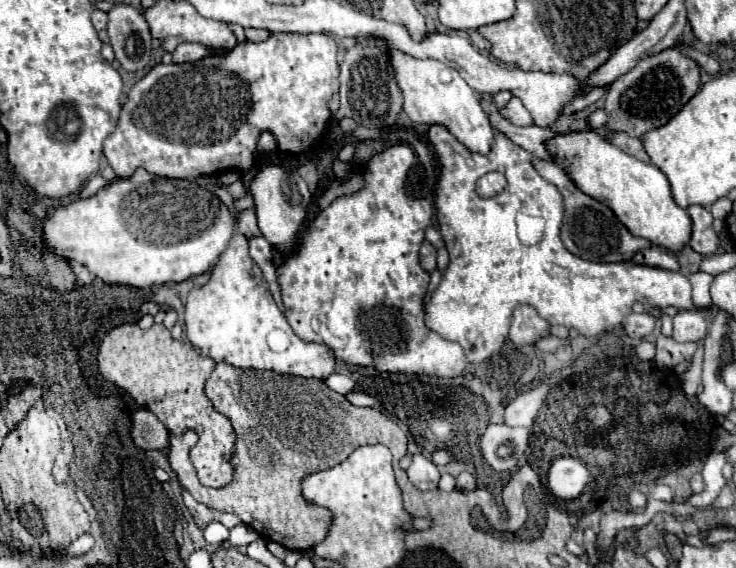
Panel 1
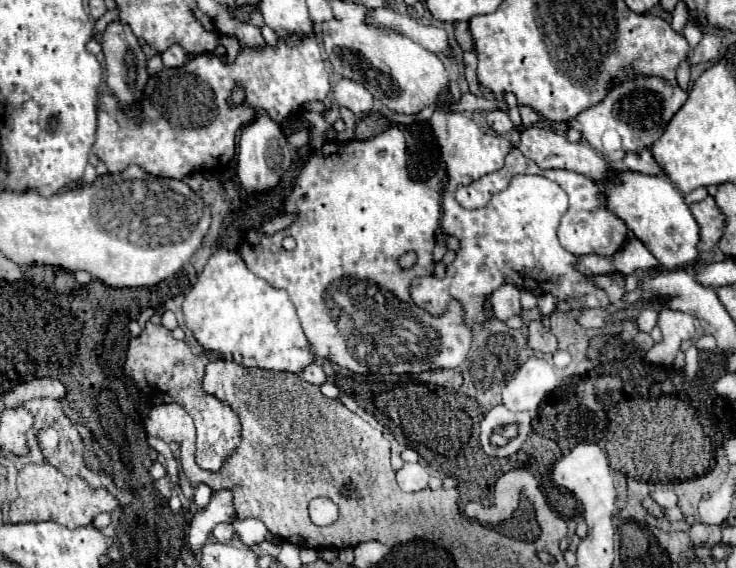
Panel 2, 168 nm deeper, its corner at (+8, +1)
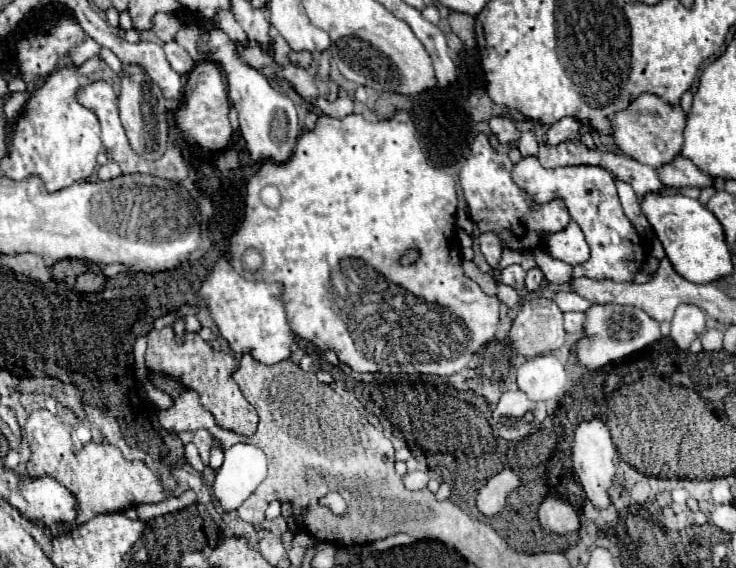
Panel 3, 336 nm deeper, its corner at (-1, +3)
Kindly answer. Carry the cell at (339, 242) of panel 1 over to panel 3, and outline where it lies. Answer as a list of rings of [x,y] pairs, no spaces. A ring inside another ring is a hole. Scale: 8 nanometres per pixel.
[[[405,111],[396,112],[389,119],[382,121],[368,121],[360,113],[350,113],[342,119],[330,117],[330,115],[320,115],[314,129],[304,131],[298,141],[292,157],[284,163],[276,161],[264,161],[258,173],[250,179],[248,183],[248,195],[246,195],[246,219],[238,233],[230,239],[230,253],[234,245],[234,269],[240,277],[244,279],[254,279],[254,281],[266,281],[266,283],[282,283],[282,301],[286,307],[286,321],[292,327],[292,331],[314,343],[320,349],[332,349],[338,359],[346,365],[350,365],[354,371],[380,371],[380,373],[432,373],[432,375],[452,375],[468,365],[472,355],[494,337],[498,319],[500,319],[500,299],[498,295],[486,295],[476,281],[466,277],[464,267],[462,267],[462,257],[460,257],[460,245],[456,243],[456,223],[454,215],[458,209],[458,193],[456,193],[456,179],[444,173],[442,169],[432,167],[426,161],[426,155],[422,153],[420,141],[416,139],[416,127],[409,115]],[[264,185],[276,185],[282,195],[282,203],[276,209],[266,207],[260,201],[260,191]],[[254,247],[262,253],[264,265],[256,273],[246,273],[240,265],[242,253]],[[406,251],[418,251],[418,259],[412,265],[402,265],[400,257]]]

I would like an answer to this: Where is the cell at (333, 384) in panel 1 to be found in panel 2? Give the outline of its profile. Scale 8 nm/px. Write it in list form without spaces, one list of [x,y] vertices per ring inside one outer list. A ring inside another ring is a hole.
[[[311,365],[311,367],[307,367],[307,371],[303,371],[301,373],[301,377],[305,379],[305,381],[309,381],[309,383],[313,383],[313,385],[323,385],[325,381],[327,381],[327,375],[325,375],[325,371],[319,367],[319,365]]]

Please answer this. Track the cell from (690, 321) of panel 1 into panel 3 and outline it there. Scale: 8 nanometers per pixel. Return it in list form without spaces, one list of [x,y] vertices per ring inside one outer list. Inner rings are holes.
[[[680,305],[672,319],[670,337],[678,345],[678,349],[686,351],[690,343],[706,331],[706,315],[696,305]]]

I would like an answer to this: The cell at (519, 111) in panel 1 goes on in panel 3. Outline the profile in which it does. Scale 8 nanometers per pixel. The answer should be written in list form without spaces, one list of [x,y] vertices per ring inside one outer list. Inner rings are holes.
[[[492,117],[488,121],[488,125],[490,125],[490,131],[496,135],[498,143],[502,143],[502,145],[514,145],[514,143],[518,143],[520,131],[516,129],[516,125],[514,125],[512,119],[508,119],[508,117]]]

